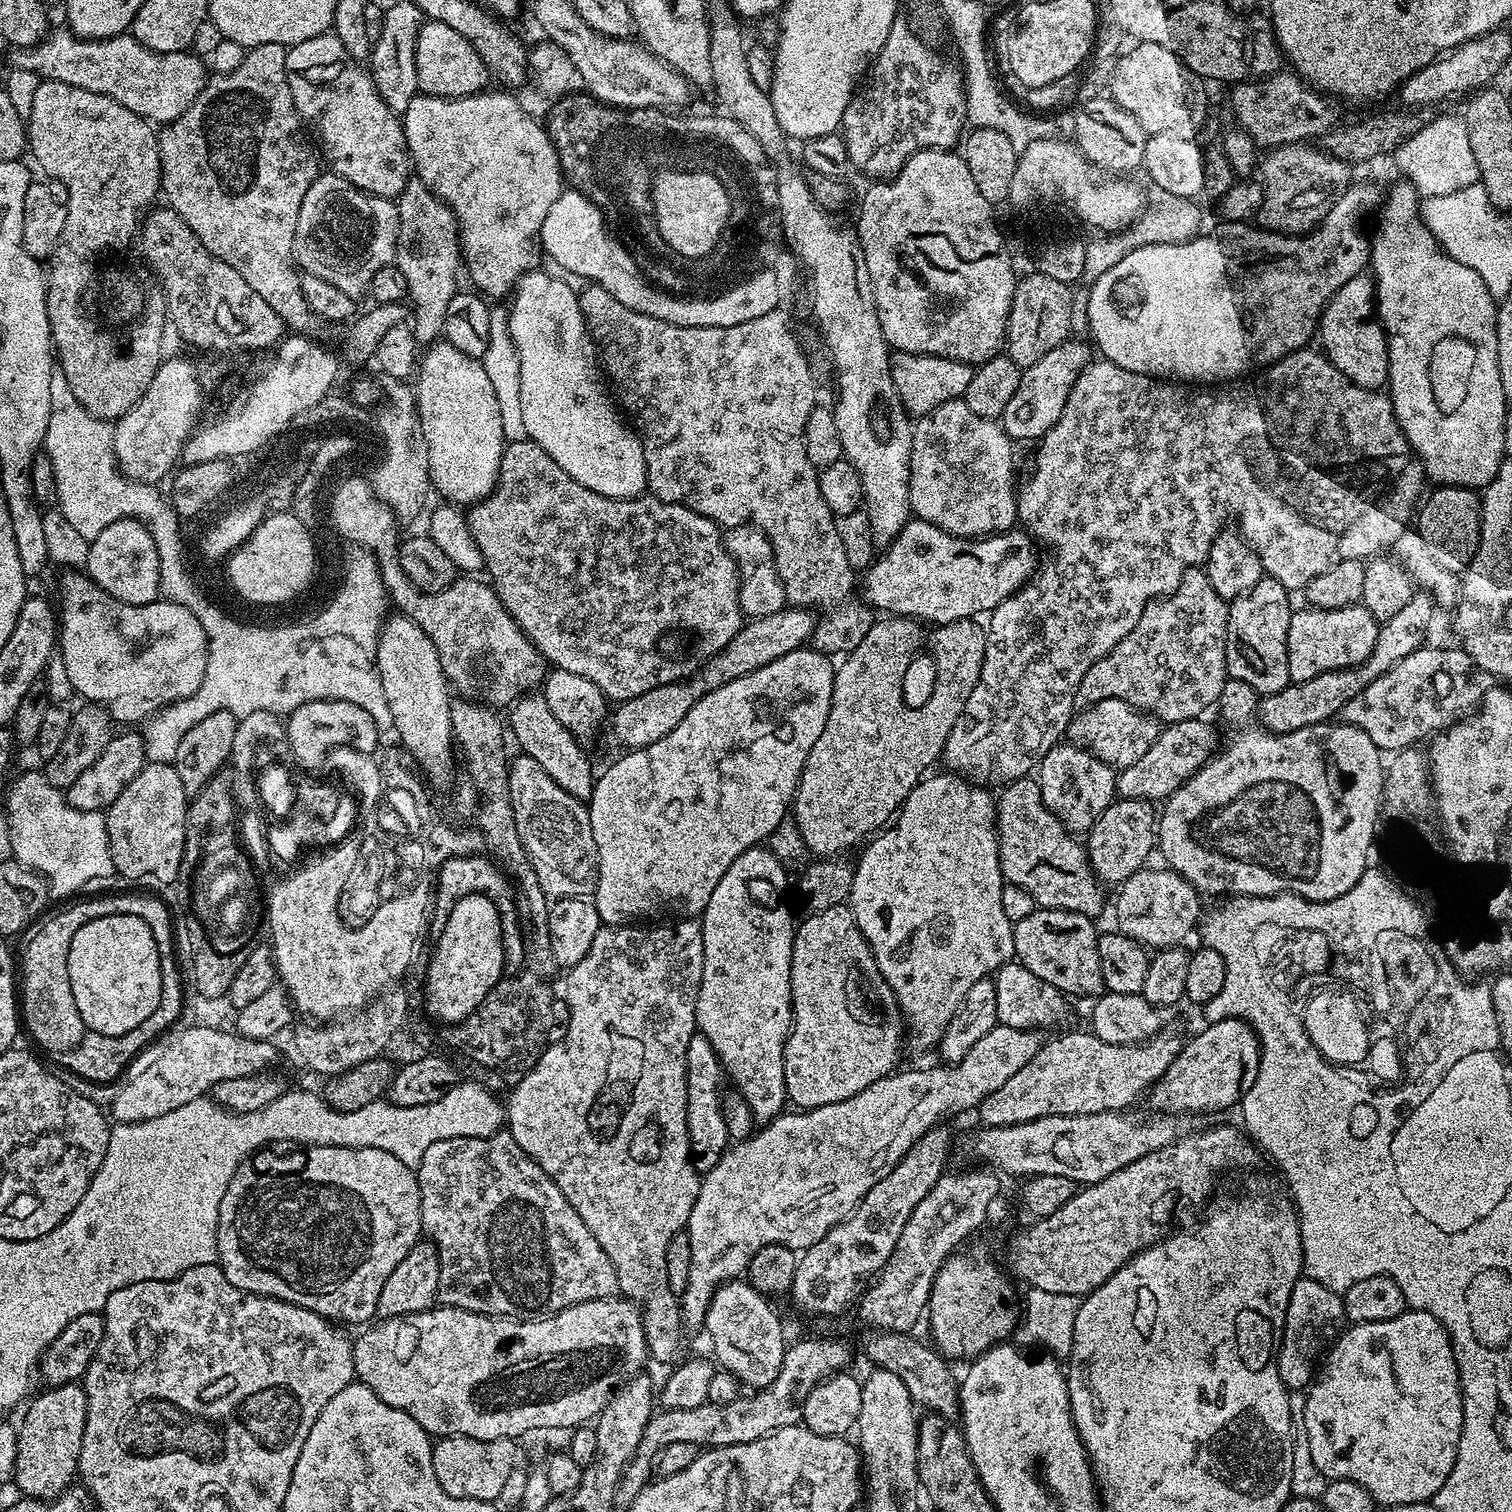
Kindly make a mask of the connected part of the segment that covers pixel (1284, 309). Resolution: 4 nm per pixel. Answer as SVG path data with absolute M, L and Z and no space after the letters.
M1322 218L1318 227L1303 234L1270 232L1267 228L1259 227L1252 222L1224 222L1221 225L1221 228L1216 228L1213 232L1206 233L1205 231L1203 234L1197 234L1193 240L1188 240L1184 244L1151 244L1136 248L1130 254L1126 254L1122 262L1110 266L1106 274L1091 281L1089 288L1092 289L1087 289L1086 292L1088 297L1087 331L1092 332L1091 343L1094 348L1094 343L1096 343L1096 348L1100 351L1097 353L1103 359L1114 362L1114 366L1122 366L1122 370L1130 370L1134 374L1152 376L1156 380L1179 382L1185 386L1220 386L1233 378L1247 377L1257 370L1267 368L1269 364L1276 363L1283 356L1289 356L1291 352L1309 347L1308 339L1311 336L1313 339L1317 335L1320 315L1330 302L1330 298L1350 278L1361 275L1370 264L1370 258L1354 258L1354 252L1338 244L1334 218Z

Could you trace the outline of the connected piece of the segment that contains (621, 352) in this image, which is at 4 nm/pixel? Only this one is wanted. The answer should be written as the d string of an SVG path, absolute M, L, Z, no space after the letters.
M589 283L587 288L579 292L580 309L582 318L588 327L588 333L592 336L592 343L596 346L599 363L602 365L603 375L618 401L619 407L628 411L627 419L631 427L640 438L640 445L646 458L646 470L648 471L647 491L671 504L681 504L706 518L710 518L721 529L733 528L739 524L750 524L772 543L772 549L776 555L776 569L778 578L784 587L784 599L791 607L807 608L824 611L816 622L816 629L812 631L811 647L817 652L833 654L847 654L854 650L870 634L870 626L874 622L874 612L863 599L856 598L852 601L852 591L858 588L857 569L850 566L846 559L846 546L842 546L842 538L836 529L836 516L826 506L820 489L818 470L806 458L806 446L804 445L804 431L806 430L806 418L810 418L810 410L818 406L816 400L816 384L812 381L812 368L796 341L796 332L792 329L792 320L784 313L783 307L770 310L770 314L762 314L759 318L750 318L750 322L738 322L738 326L674 326L670 322L662 322L662 318L650 318L650 314L638 314L630 310L630 306L622 306L618 298L606 294L600 284Z

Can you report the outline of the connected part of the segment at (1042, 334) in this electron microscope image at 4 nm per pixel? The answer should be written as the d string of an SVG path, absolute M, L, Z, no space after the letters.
M1040 271L1031 272L1029 276L1021 275L1016 281L1006 329L1006 354L1022 370L1034 366L1038 358L1046 358L1046 354L1065 343L1072 332L1073 289Z

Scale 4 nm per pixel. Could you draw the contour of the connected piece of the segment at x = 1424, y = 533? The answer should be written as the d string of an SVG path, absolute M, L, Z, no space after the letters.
M1436 486L1431 490L1433 492L1429 491L1426 499L1419 505L1418 515L1414 520L1415 527L1439 566L1444 570L1463 574L1480 545L1481 497L1470 488Z

